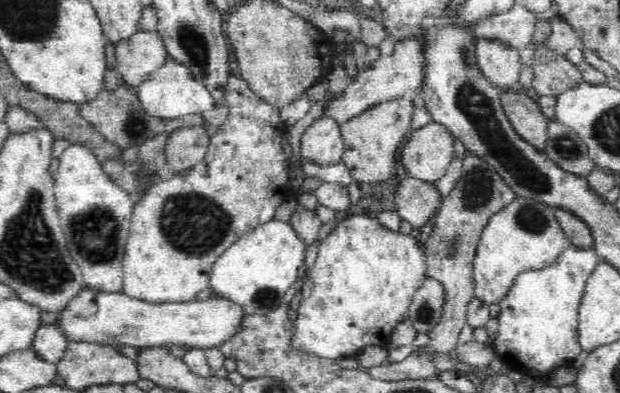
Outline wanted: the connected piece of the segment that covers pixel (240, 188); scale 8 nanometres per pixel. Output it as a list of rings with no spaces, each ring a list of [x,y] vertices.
[[[231,74],[224,84],[224,98],[229,117],[212,132],[205,158],[184,175],[163,177],[134,205],[122,260],[121,290],[131,298],[153,304],[195,301],[199,291],[210,288],[209,273],[217,258],[240,236],[273,220],[275,208],[282,202],[281,190],[290,185],[282,147],[287,125],[280,119],[281,110],[257,97],[247,81]]]

